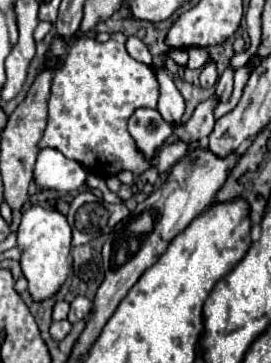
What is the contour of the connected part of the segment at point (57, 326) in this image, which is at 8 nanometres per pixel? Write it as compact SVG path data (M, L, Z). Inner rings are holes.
M54 321L50 327L50 335L54 339L64 339L70 333L70 329L72 329L72 325L68 321Z

